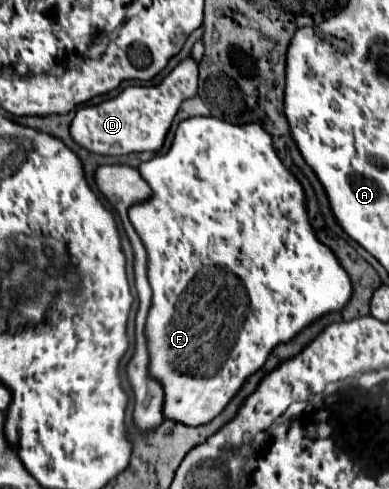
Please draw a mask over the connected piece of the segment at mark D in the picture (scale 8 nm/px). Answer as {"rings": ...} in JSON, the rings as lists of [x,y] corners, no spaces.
{"rings":[[[189,55],[159,85],[131,85],[113,99],[81,107],[71,121],[69,133],[77,145],[99,155],[159,151],[181,103],[197,95],[197,77],[199,63]]]}

